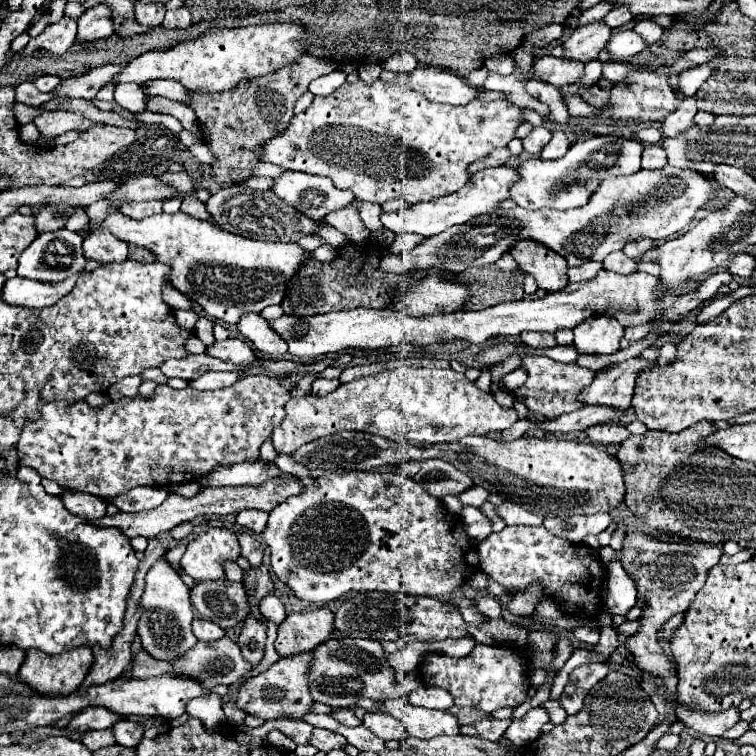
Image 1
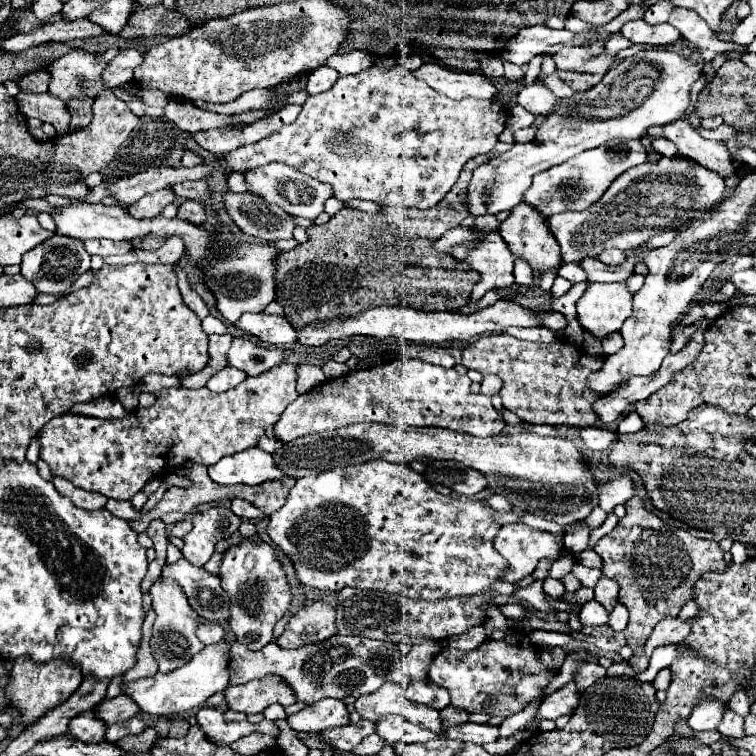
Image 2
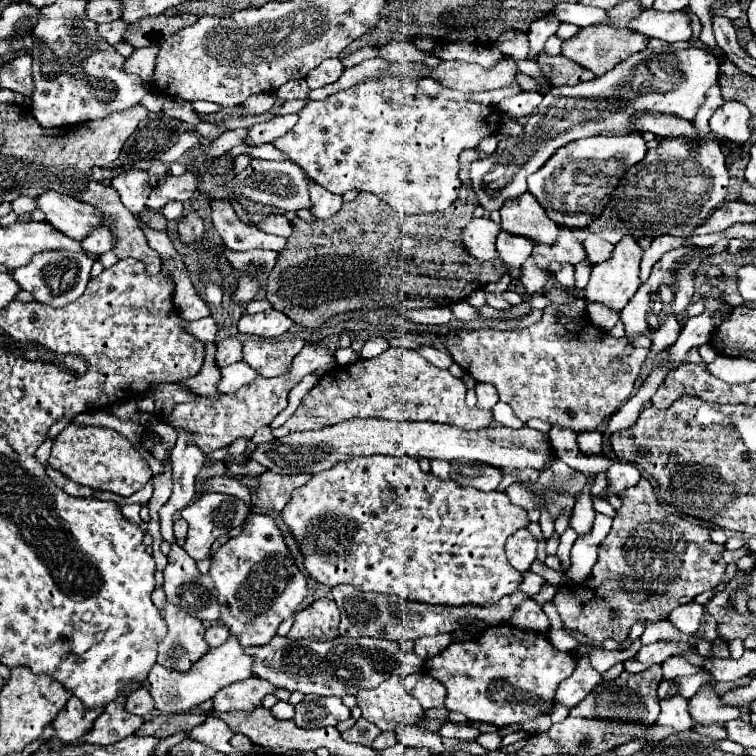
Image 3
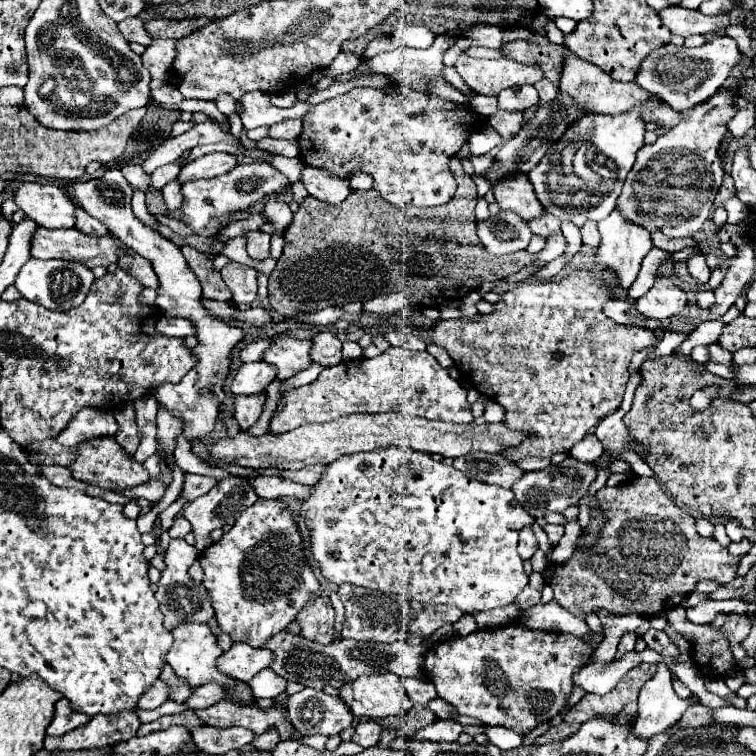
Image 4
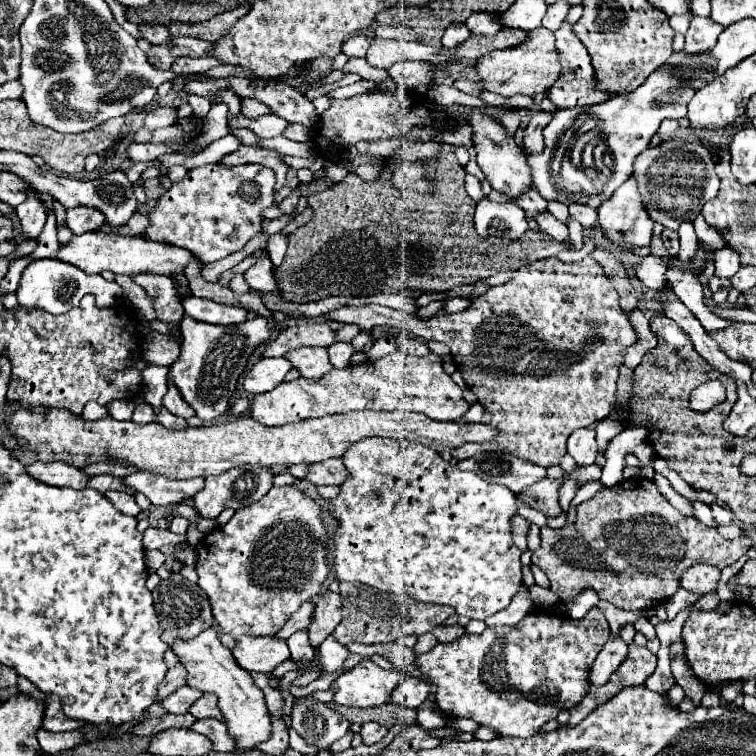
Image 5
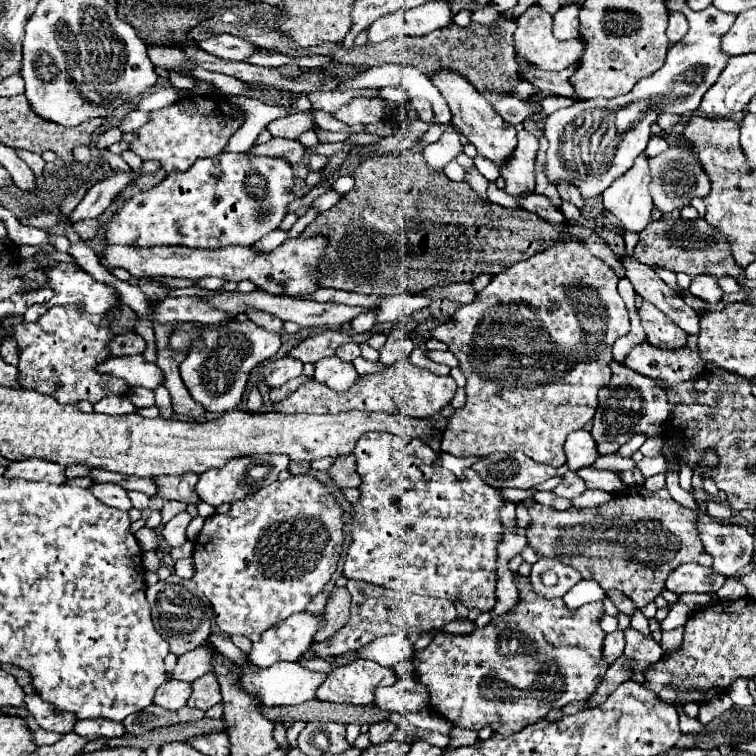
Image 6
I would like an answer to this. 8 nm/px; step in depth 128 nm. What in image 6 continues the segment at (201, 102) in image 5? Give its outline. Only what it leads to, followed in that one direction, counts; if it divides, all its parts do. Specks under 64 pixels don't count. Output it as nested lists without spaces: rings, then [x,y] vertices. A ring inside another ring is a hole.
[[[170,70],[170,84],[176,86],[176,88],[182,88],[182,90],[190,90],[194,86],[194,80],[190,76],[184,76],[180,72]]]

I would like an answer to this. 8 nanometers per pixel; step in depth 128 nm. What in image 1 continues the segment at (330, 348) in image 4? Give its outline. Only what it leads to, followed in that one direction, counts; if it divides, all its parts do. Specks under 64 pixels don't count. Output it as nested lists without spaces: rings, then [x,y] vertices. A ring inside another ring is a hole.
[[[244,374],[236,384],[232,384],[230,388],[224,390],[214,390],[214,392],[206,392],[206,390],[194,390],[194,388],[184,388],[184,390],[174,390],[166,384],[156,388],[156,394],[152,398],[142,398],[142,396],[134,396],[134,398],[124,398],[120,402],[110,402],[102,408],[90,408],[84,400],[68,406],[64,402],[48,402],[42,406],[42,416],[40,420],[24,426],[22,436],[16,444],[18,448],[18,458],[20,464],[28,464],[32,468],[36,468],[40,472],[40,476],[46,476],[50,480],[56,480],[62,488],[70,488],[70,490],[78,490],[78,492],[86,492],[86,494],[94,494],[100,496],[104,500],[114,498],[118,494],[124,494],[136,486],[168,486],[168,484],[182,484],[182,482],[198,482],[204,474],[208,474],[214,466],[222,464],[234,464],[234,462],[242,462],[242,460],[256,460],[260,454],[260,446],[262,442],[272,434],[272,430],[282,422],[282,418],[286,416],[284,412],[284,404],[290,400],[290,390],[284,388],[280,384],[280,380],[276,376],[268,376],[268,374]]]

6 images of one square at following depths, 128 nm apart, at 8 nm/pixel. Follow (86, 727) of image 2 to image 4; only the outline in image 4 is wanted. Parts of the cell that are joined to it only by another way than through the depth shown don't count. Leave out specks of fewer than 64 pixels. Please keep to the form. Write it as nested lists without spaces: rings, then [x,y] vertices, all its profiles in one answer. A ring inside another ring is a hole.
[[[60,698],[60,700],[56,702],[54,720],[50,722],[50,726],[48,726],[46,734],[48,734],[48,736],[62,736],[62,734],[66,734],[66,732],[70,732],[70,730],[74,730],[74,728],[78,728],[78,726],[86,724],[88,720],[90,720],[88,716],[74,712],[74,710],[70,708],[68,700]]]

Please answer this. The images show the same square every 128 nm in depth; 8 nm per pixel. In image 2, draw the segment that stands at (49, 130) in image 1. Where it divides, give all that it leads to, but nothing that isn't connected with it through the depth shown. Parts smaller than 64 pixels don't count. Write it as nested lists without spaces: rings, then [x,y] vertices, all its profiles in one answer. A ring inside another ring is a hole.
[[[18,94],[16,96],[18,108],[28,118],[40,118],[48,124],[52,124],[58,134],[64,134],[70,130],[70,112],[68,108],[48,94]]]

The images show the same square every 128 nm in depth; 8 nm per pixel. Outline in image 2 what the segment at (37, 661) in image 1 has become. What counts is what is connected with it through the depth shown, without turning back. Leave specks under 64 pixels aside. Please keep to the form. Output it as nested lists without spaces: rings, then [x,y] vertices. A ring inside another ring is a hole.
[[[24,656],[14,660],[14,666],[10,670],[10,680],[6,686],[6,698],[12,702],[12,706],[20,712],[20,720],[24,726],[34,724],[44,716],[48,710],[60,706],[82,682],[82,674],[78,668],[66,664],[64,660],[50,660],[46,664],[36,664],[32,660],[24,660]]]

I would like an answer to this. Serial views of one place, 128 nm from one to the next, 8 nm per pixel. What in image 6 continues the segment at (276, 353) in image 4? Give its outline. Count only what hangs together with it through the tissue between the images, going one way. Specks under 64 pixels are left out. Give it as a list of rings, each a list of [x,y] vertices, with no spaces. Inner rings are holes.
[[[336,356],[318,360],[314,366],[314,378],[336,392],[346,392],[348,388],[352,388],[352,384],[356,384],[356,380],[360,380],[360,374],[352,366],[352,362],[344,362]]]

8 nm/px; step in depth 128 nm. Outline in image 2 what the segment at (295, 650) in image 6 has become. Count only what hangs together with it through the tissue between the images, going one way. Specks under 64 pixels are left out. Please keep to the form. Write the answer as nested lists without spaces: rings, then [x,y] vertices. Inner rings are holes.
[[[224,638],[220,644],[206,646],[202,652],[198,652],[186,666],[176,668],[172,672],[156,672],[150,678],[140,678],[128,686],[122,686],[122,692],[132,696],[134,702],[140,706],[142,712],[156,714],[156,716],[168,716],[168,714],[182,714],[190,712],[196,706],[202,706],[212,694],[222,692],[230,686],[230,646],[232,640]]]

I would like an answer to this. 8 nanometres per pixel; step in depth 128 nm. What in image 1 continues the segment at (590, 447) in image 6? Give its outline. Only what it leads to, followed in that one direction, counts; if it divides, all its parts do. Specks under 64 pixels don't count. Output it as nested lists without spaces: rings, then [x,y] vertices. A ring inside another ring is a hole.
[[[598,424],[598,426],[592,426],[586,430],[586,438],[598,446],[620,444],[622,440],[628,438],[628,430],[620,424]]]

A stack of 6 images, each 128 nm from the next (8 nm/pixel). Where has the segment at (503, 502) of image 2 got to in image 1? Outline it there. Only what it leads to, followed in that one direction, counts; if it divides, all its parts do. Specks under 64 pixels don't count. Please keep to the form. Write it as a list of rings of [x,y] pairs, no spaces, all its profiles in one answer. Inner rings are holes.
[[[472,486],[472,488],[468,488],[466,492],[462,492],[460,496],[460,502],[462,504],[470,504],[470,506],[482,506],[484,502],[488,502],[488,498],[490,498],[490,494],[482,488],[482,486]]]

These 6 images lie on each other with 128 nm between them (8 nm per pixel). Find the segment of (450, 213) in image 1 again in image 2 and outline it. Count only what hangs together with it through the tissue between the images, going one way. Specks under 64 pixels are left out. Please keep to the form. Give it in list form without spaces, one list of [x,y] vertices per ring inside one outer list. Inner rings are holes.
[[[640,50],[632,58],[624,58],[618,66],[612,66],[604,78],[592,86],[590,90],[576,92],[570,98],[560,98],[552,112],[544,118],[544,122],[536,130],[536,138],[532,142],[520,144],[514,142],[514,146],[500,154],[490,158],[486,164],[480,164],[474,170],[470,188],[468,188],[468,206],[470,214],[482,216],[482,214],[498,214],[502,210],[512,210],[516,204],[522,202],[524,192],[530,188],[530,180],[534,174],[544,172],[584,150],[602,146],[610,140],[640,140],[648,128],[652,126],[664,126],[668,122],[674,122],[676,118],[684,116],[684,112],[690,106],[690,88],[696,80],[702,78],[702,66],[694,62],[688,56],[682,56],[672,50]]]

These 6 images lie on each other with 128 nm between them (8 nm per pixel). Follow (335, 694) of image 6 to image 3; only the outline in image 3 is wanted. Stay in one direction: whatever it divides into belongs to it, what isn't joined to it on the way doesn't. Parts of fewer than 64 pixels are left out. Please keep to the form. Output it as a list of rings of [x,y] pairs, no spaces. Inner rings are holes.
[[[390,676],[376,688],[360,690],[356,700],[362,718],[376,724],[380,730],[392,730],[396,724],[414,724],[424,716],[422,706],[402,688],[398,676]]]

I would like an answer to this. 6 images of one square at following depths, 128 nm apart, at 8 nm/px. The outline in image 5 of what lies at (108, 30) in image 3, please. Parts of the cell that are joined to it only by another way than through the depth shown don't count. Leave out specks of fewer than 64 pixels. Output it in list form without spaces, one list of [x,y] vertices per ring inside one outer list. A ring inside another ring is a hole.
[[[140,26],[140,32],[144,36],[144,40],[148,40],[150,44],[156,44],[156,46],[170,46],[172,44],[172,34],[168,32],[166,26]]]

